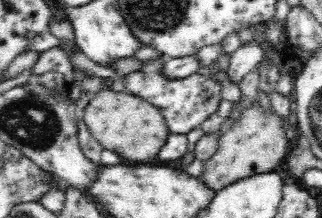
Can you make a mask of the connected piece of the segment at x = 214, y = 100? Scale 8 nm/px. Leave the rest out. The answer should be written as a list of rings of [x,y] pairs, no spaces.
[[[162,54],[158,59],[148,59],[140,71],[124,75],[126,91],[145,99],[154,105],[164,117],[169,133],[188,134],[218,112],[222,102],[222,85],[201,74],[186,77],[168,77],[163,73],[166,57]]]

